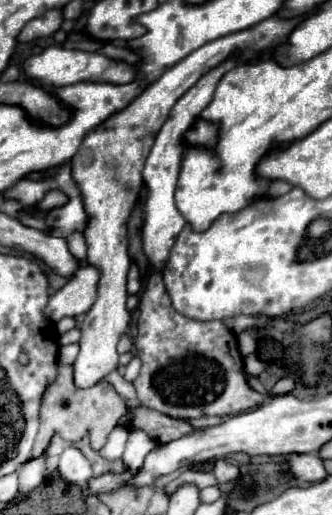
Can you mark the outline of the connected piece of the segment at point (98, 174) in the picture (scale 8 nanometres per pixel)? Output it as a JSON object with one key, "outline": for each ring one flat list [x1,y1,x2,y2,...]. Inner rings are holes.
{"outline":[[271,16,249,30,241,30,241,32,217,38,213,42,207,42,205,46,201,46,199,50,191,52,187,58,177,62,175,66,167,68,127,108,109,116,101,126,91,130,83,138,77,154,71,158,71,176,79,188,79,196,87,212,87,224,83,230,83,236,87,242,87,262,101,272,101,280,99,280,97,302,87,312,81,324,79,354,77,354,77,360,73,362,75,388,81,388,81,390,91,388,119,366,117,342,125,334,129,326,129,318,131,318,125,308,127,272,131,266,131,260,127,254,127,220,143,188,143,178,141,178,143,164,149,156,155,134,159,132,159,128,169,116,169,110,205,72,221,64,235,50,241,52,241,62,247,62,257,52,283,44,289,32,295,28,295,24,303,18,305,16,281,20,279,16]]}

